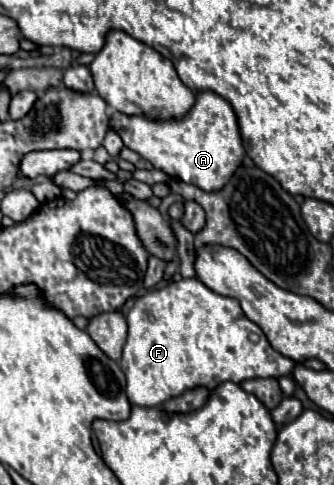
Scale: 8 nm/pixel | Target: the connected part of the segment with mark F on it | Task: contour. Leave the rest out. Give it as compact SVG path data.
M195 277L169 283L163 289L153 289L139 297L133 309L127 313L127 325L129 337L119 365L127 377L127 397L131 405L155 407L197 385L215 389L223 381L241 383L255 377L283 377L289 375L295 367L295 361L275 351L265 333L247 319L237 299L211 291Z

